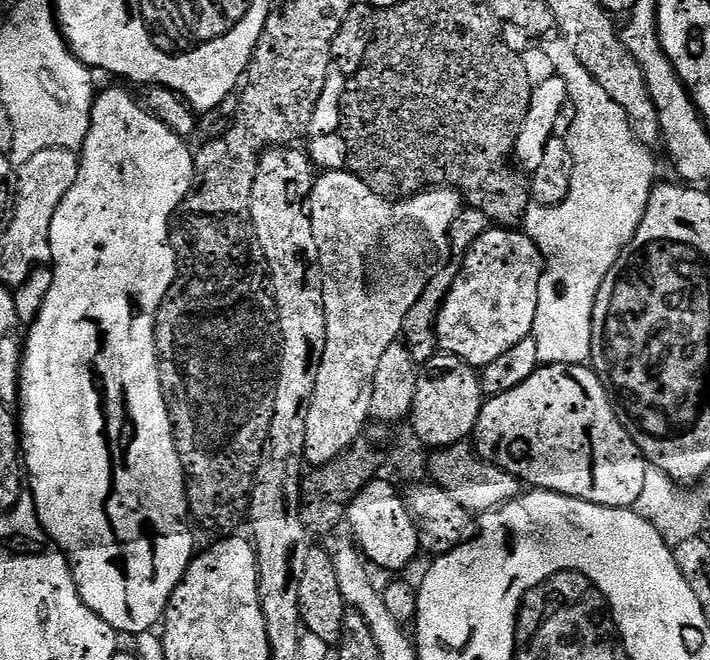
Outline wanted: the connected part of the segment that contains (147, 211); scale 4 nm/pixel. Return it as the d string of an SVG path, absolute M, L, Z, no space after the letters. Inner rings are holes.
M108 88L104 93L102 91L95 97L92 106L92 117L90 118L89 134L85 138L82 151L79 153L79 168L77 170L77 180L73 182L69 192L61 200L56 213L53 214L53 220L47 223L49 228L48 240L52 247L52 258L50 263L50 275L52 278L52 285L46 294L46 302L42 302L42 310L38 314L38 318L27 329L28 344L23 345L22 359L20 361L20 395L18 397L18 435L20 437L20 447L22 449L22 464L28 472L32 475L32 489L30 495L32 497L32 504L36 507L36 517L40 520L40 527L44 529L49 540L60 549L68 558L68 569L72 572L72 577L76 583L78 594L82 598L82 602L94 614L98 614L98 618L102 618L102 622L106 622L117 634L124 632L128 636L140 636L143 632L148 632L152 627L159 625L164 619L164 612L168 608L170 598L174 594L174 590L180 585L180 580L184 577L184 572L188 569L189 564L194 559L194 551L192 547L195 546L196 540L192 537L193 525L190 523L190 513L188 511L188 494L186 491L186 477L184 474L184 467L178 458L178 450L176 449L176 439L172 433L171 427L164 426L164 428L143 428L143 424L152 424L159 416L162 416L161 409L164 408L164 391L160 385L160 363L156 360L156 315L162 306L162 302L166 298L166 294L172 288L172 283L176 280L176 273L178 271L176 266L176 251L172 249L170 243L170 223L172 217L175 215L177 208L181 202L188 196L189 189L192 188L194 183L194 152L190 147L187 148L185 141L181 137L176 136L171 130L166 127L160 117L153 114L143 103L138 102L128 92L123 92L120 88Z

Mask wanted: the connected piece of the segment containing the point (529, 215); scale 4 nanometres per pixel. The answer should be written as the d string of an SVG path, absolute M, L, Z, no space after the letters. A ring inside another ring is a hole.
M548 38L543 41L544 52L552 63L559 79L568 84L570 112L576 117L568 128L566 139L572 152L572 181L568 196L561 204L552 208L529 207L522 221L523 231L532 240L542 261L540 285L538 286L538 310L534 314L531 340L538 346L541 365L589 363L592 355L592 315L598 290L610 274L620 251L636 237L638 226L646 214L650 194L657 183L656 160L649 149L636 139L632 123L626 110L606 94L603 83L578 62L578 54L562 38Z

